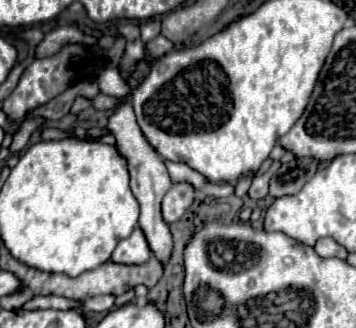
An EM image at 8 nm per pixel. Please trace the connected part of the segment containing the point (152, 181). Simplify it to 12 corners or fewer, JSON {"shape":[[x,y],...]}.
{"shape":[[131,104],[105,126],[125,158],[141,204],[139,228],[167,264],[171,230],[161,200],[171,188],[163,158],[141,138]]}

